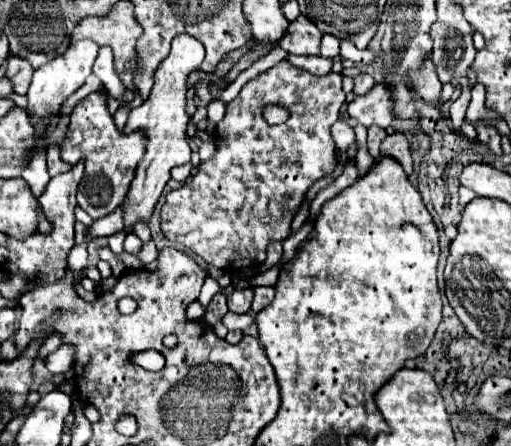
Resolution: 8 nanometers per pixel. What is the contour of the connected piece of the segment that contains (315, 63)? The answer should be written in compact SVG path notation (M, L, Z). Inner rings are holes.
M287 54L285 62L289 62L295 68L303 68L315 76L325 76L331 72L331 58L323 58L323 56L291 56Z

